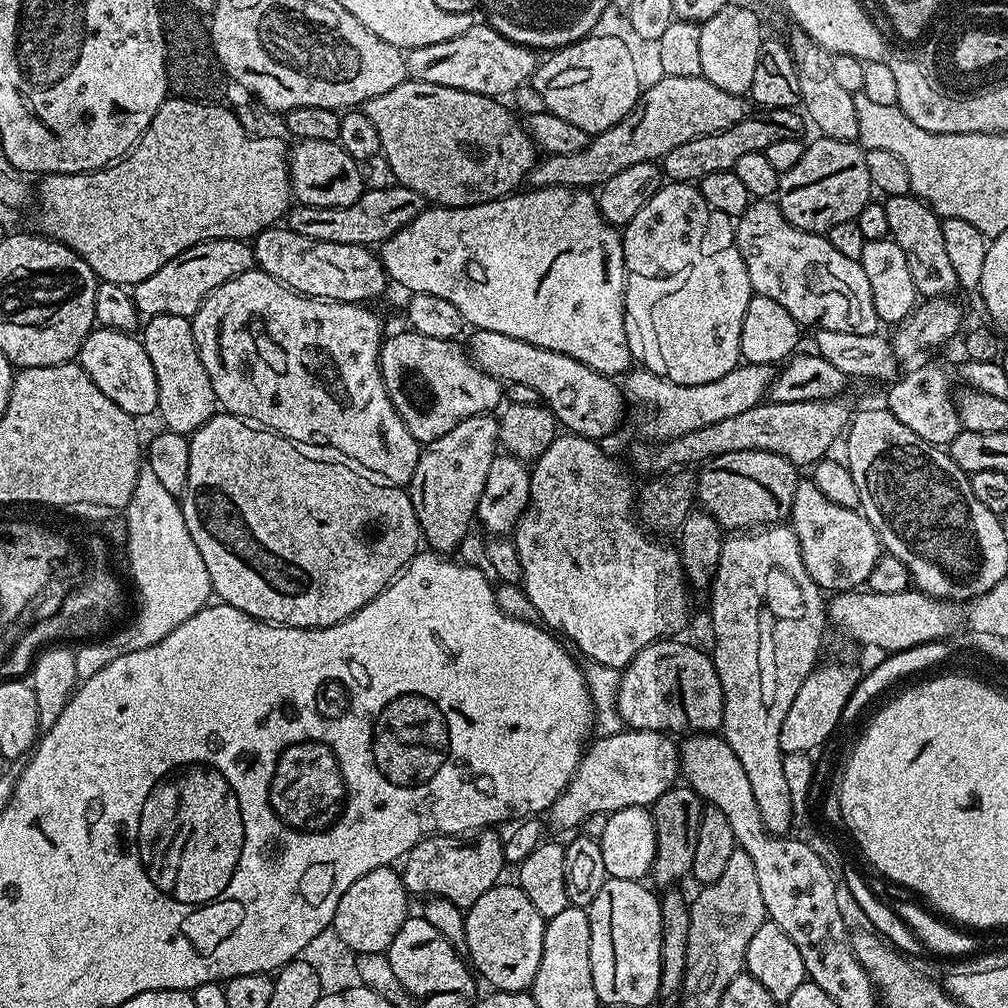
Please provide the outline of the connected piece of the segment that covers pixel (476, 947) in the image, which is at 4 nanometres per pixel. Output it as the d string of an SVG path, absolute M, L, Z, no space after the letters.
M497 882L466 910L466 953L475 975L498 992L523 992L531 989L538 962L542 962L544 916L534 910L530 898L515 883Z

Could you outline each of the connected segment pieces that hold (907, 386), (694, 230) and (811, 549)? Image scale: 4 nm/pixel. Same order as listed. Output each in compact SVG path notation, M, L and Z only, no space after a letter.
M924 364L913 372L904 372L888 389L888 411L902 422L902 426L914 430L918 438L937 446L947 446L961 432L954 388L948 385L948 376L938 365Z
M665 183L630 222L623 225L624 241L624 325L626 338L635 359L640 360L647 371L658 374L663 380L669 380L682 386L702 386L702 382L715 382L730 374L741 363L740 347L742 346L742 322L746 318L746 306L750 306L754 295L750 286L750 274L746 274L746 262L742 262L742 254L736 249L736 229L733 217L722 214L722 210L714 210L706 198L702 198L699 187L695 183Z
M804 478L794 490L790 526L798 538L802 562L821 590L828 594L855 592L867 585L874 566L881 558L882 545L868 519L857 509L830 502L814 481Z

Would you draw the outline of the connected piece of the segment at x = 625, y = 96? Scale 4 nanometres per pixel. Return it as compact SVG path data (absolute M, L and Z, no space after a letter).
M591 34L582 40L574 41L564 48L557 48L547 58L541 59L536 65L536 75L532 77L530 84L542 94L542 102L545 109L553 112L558 118L571 122L578 126L578 130L589 134L610 130L640 101L641 86L633 69L633 59L628 49L629 41L619 40L616 36L598 36Z

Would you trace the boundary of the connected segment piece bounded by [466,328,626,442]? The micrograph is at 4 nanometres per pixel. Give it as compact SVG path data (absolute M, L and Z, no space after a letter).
M477 328L471 334L466 340L466 351L472 361L505 385L521 384L538 390L541 401L556 415L561 429L600 442L623 422L626 397L613 377L592 372L590 366L558 354L558 350L546 350L525 340L510 338L510 334L498 334L498 330Z

